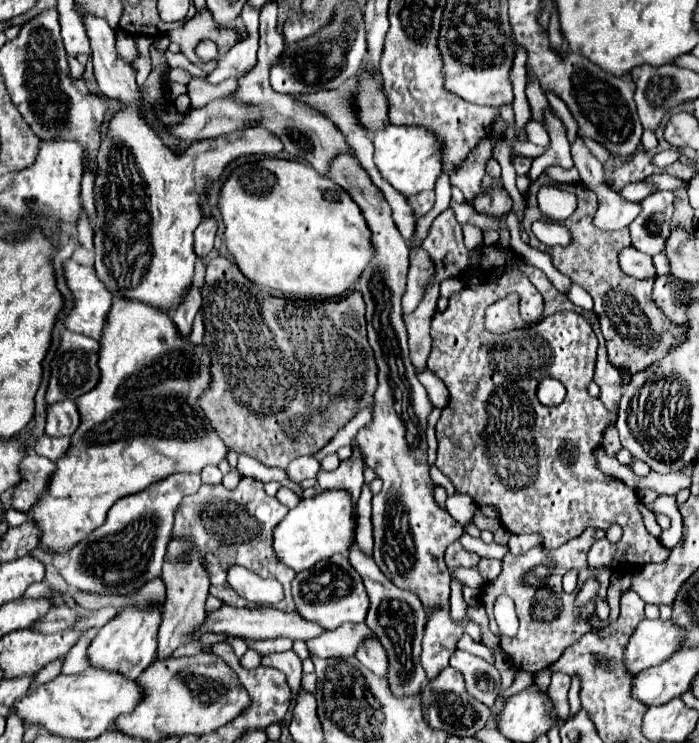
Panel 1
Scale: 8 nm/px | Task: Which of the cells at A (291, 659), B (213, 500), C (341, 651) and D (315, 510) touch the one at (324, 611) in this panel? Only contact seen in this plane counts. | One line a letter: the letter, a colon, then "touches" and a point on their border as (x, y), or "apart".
A: apart
B: touches (290, 592)
C: touches (344, 623)
D: touches (321, 559)

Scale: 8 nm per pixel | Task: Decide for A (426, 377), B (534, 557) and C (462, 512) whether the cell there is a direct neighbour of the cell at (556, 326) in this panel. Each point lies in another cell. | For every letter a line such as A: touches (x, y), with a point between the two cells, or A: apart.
A: touches (443, 383)
B: touches (570, 539)
C: touches (469, 497)

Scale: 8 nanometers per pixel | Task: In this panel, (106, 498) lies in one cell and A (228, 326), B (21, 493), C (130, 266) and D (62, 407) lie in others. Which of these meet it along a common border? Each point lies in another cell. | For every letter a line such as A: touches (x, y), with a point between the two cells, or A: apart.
A: touches (200, 395)
B: touches (44, 487)
C: touches (143, 303)
D: touches (79, 417)

